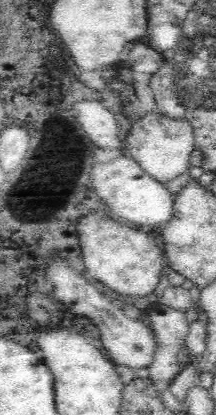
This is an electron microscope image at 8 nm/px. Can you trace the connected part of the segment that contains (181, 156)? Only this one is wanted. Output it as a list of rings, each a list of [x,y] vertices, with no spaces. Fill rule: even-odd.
[[[152,111],[144,114],[142,117],[134,117],[132,125],[126,131],[125,137],[126,154],[132,156],[139,162],[140,167],[151,173],[157,181],[167,182],[170,179],[178,177],[189,169],[190,153],[195,149],[195,131],[190,117],[172,117],[171,114]]]

